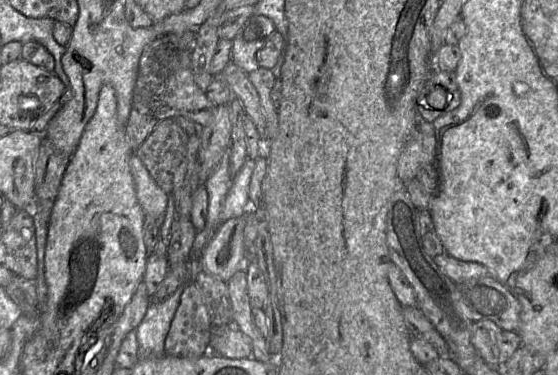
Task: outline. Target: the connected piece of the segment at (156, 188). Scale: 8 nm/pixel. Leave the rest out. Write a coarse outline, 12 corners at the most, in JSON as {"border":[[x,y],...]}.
{"border":[[136,152],[129,167],[145,214],[164,216],[169,195]]}

